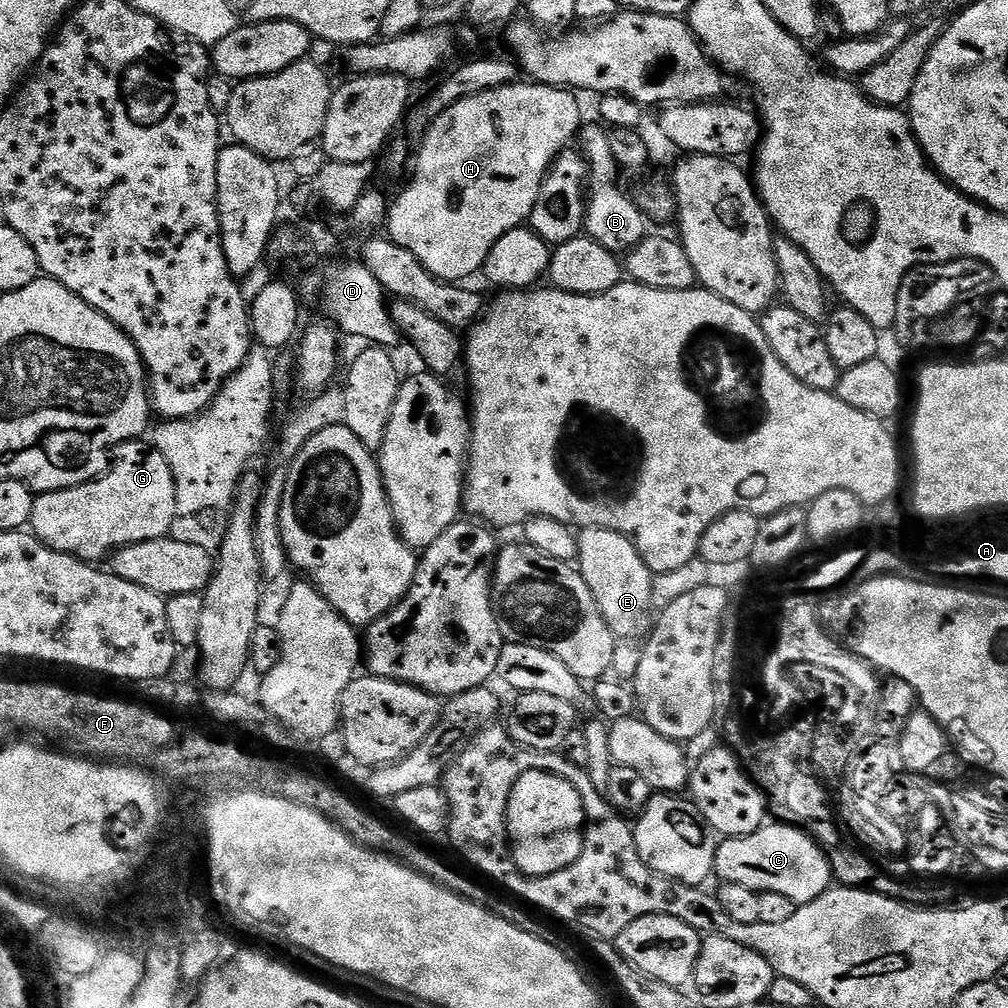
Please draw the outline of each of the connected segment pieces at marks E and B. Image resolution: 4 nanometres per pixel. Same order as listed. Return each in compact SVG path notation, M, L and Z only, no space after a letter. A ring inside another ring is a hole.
M593 526L579 533L580 555L578 567L586 586L590 586L590 594L594 594L594 602L598 602L598 610L610 626L610 630L620 642L640 642L651 632L654 623L654 605L652 600L652 583L654 574L646 566L646 562L638 554L638 550L628 537L621 532L609 528Z
M585 123L578 133L578 151L588 166L586 181L587 204L584 210L584 232L598 246L606 246L606 250L617 254L627 254L634 246L638 246L650 235L650 221L644 215L639 203L632 200L620 189L616 179L622 176L616 165L614 154L610 154L610 142L605 125ZM580 144L580 145L579 145Z

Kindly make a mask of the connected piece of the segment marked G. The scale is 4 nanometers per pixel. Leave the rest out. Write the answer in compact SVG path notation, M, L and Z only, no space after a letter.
M143 439L127 440L125 444L115 449L114 459L111 461L110 467L104 475L92 480L89 484L79 484L73 488L66 490L58 490L57 492L42 492L37 495L34 502L34 514L30 531L37 540L41 540L47 548L52 548L55 552L69 552L71 556L76 556L80 560L89 562L100 562L112 555L117 548L124 548L127 544L137 544L138 542L150 542L151 540L162 540L169 535L168 532L172 528L172 523L178 520L176 514L176 487L174 486L174 474L170 474L170 466L166 462L166 458L162 458L162 454L151 443L144 444Z

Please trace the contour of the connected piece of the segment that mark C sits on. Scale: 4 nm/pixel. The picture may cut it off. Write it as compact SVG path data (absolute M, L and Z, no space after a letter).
M768 822L749 836L729 836L716 849L715 875L725 884L750 886L755 892L786 894L797 906L814 902L833 887L828 854L807 832L783 822Z

